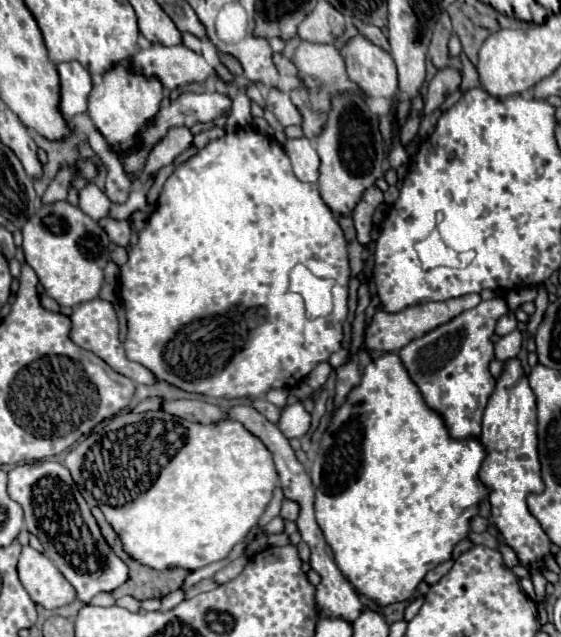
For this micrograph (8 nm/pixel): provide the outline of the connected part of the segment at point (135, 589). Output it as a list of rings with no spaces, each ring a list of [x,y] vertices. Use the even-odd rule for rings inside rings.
[[[92,507],[92,515],[96,517],[96,521],[98,521],[100,529],[102,529],[102,535],[108,541],[108,545],[112,545],[114,553],[130,567],[128,585],[122,585],[120,589],[116,589],[112,593],[116,599],[120,599],[124,595],[132,595],[138,601],[146,601],[146,599],[152,599],[152,597],[162,599],[168,593],[172,593],[172,591],[176,591],[176,589],[182,587],[186,575],[190,573],[188,569],[164,569],[164,571],[156,571],[152,567],[146,567],[146,565],[138,563],[136,559],[132,559],[124,551],[118,535],[114,533],[112,525],[104,519],[104,515],[102,515],[102,511],[98,507]]]

